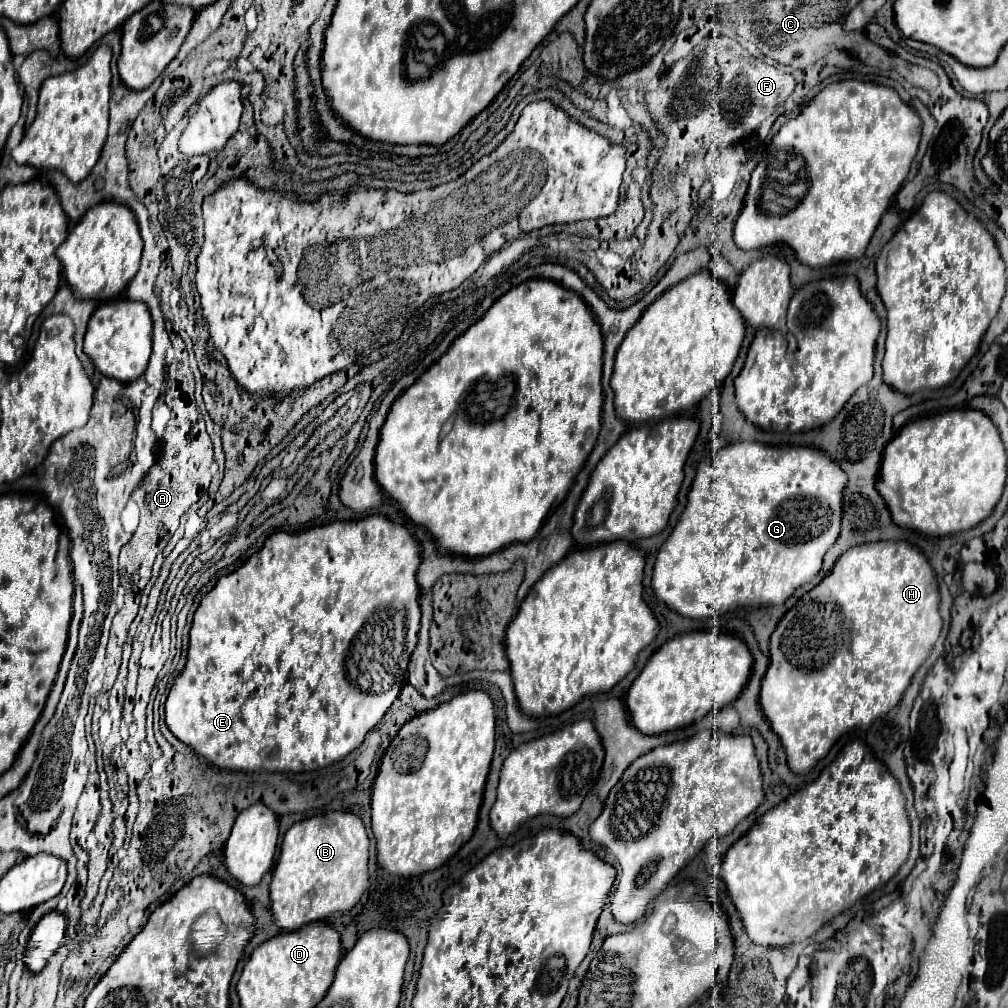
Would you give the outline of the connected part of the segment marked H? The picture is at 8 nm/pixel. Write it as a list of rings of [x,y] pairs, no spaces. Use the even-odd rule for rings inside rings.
[[[879,541],[843,553],[831,573],[785,613],[769,643],[769,669],[761,683],[759,703],[787,751],[791,771],[811,771],[843,733],[857,727],[867,729],[877,717],[891,711],[935,647],[941,627],[939,585],[917,547],[907,541]]]

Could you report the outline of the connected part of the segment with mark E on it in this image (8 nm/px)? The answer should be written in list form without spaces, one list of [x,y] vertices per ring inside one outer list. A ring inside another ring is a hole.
[[[371,515],[357,521],[335,521],[295,535],[269,535],[257,555],[253,555],[231,575],[217,581],[217,585],[203,597],[193,615],[187,663],[181,675],[175,679],[175,685],[165,703],[165,723],[171,733],[209,763],[231,771],[255,771],[263,767],[265,771],[303,773],[323,769],[353,753],[363,743],[367,731],[383,719],[407,681],[407,665],[417,645],[421,619],[419,583],[415,581],[415,569],[419,569],[421,555],[423,551],[419,539],[413,537],[403,525],[389,521],[385,515]]]

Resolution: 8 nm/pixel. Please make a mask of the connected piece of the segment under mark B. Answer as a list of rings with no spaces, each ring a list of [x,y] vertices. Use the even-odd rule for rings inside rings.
[[[333,811],[329,815],[317,815],[303,819],[295,823],[283,839],[281,845],[281,855],[273,871],[273,881],[271,881],[271,911],[275,915],[275,923],[283,931],[295,931],[301,925],[313,923],[313,921],[325,921],[333,913],[347,913],[351,911],[363,893],[371,887],[369,871],[367,871],[367,855],[369,849],[369,837],[365,833],[363,821],[353,815],[353,813],[343,813],[343,811]],[[325,819],[331,819],[331,827],[323,827],[321,823]]]

